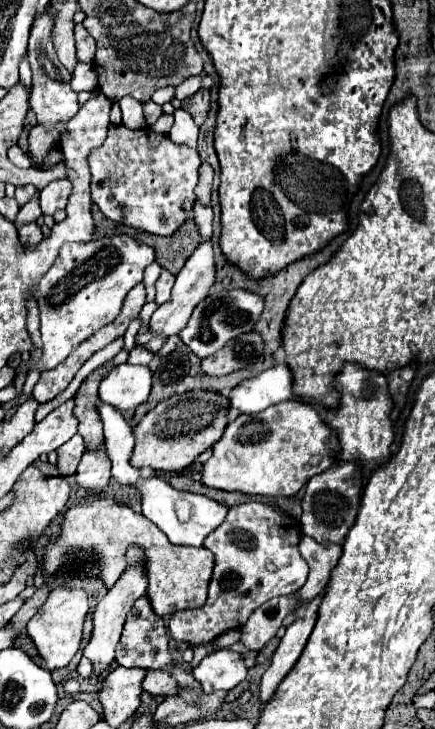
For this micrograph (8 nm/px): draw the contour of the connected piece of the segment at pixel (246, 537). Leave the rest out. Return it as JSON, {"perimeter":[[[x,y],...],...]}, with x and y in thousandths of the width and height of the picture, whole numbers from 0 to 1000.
{"perimeter":[[[591,687],[526,695],[517,715],[467,745],[494,761],[476,827],[457,835],[402,838],[389,849],[393,874],[439,885],[480,882],[526,863],[554,863],[572,844],[623,819],[687,811],[706,794],[706,772],[687,759],[687,739],[687,715],[641,695]]]}

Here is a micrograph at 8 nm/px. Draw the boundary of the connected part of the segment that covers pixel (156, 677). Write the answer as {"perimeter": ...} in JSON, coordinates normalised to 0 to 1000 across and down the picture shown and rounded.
{"perimeter":[[[343,920],[329,934],[329,945],[356,956],[398,956],[407,951],[402,931],[393,931],[384,920]]]}

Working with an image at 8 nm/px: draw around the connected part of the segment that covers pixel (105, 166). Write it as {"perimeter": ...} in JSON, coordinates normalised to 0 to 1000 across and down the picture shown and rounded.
{"perimeter":[[[283,171],[251,174],[251,185],[241,196],[214,204],[205,213],[205,229],[214,237],[209,270],[214,270],[214,278],[232,287],[232,292],[246,300],[283,306],[306,314],[384,325],[402,320],[416,311],[416,306],[425,306],[439,295],[439,287],[448,278],[448,254],[453,254],[457,226],[462,226],[462,218],[453,207],[439,207],[434,202],[411,202],[393,196],[379,185],[356,185],[343,177],[301,180]]]}

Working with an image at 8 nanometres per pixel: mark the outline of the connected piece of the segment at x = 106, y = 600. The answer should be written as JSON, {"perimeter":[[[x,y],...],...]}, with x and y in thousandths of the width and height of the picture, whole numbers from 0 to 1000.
{"perimeter":[[[301,750],[301,756],[292,756],[292,783],[278,789],[278,794],[264,800],[260,808],[246,811],[246,816],[223,827],[218,841],[214,841],[214,871],[209,879],[200,882],[200,888],[191,890],[191,898],[214,909],[214,926],[209,926],[209,940],[228,942],[241,934],[241,926],[251,920],[251,912],[264,907],[264,888],[274,882],[283,857],[287,857],[287,846],[301,838],[306,827],[333,816],[338,808],[338,789],[329,789],[329,756],[320,756],[320,750]]]}

